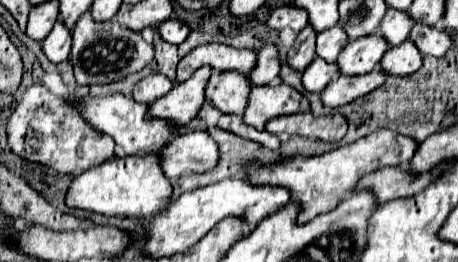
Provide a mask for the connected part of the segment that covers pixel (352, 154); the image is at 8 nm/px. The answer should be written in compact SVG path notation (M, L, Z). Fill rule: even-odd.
M378 128L352 144L340 146L336 150L330 150L314 158L292 156L286 164L278 164L274 168L260 168L258 164L248 164L248 180L252 180L254 184L270 184L270 186L276 184L292 190L294 200L302 202L302 214L298 216L298 222L308 222L318 214L334 210L340 204L340 200L356 188L356 184L364 174L376 170L382 164L392 164L392 166L408 164L416 150L418 142L414 138L392 132L388 128Z

